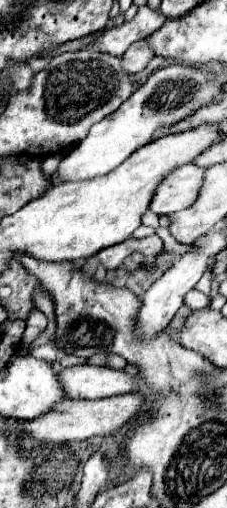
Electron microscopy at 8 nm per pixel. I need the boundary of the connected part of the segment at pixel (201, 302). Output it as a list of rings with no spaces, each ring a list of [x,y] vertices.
[[[191,290],[187,296],[185,296],[185,306],[189,306],[191,310],[203,310],[211,304],[211,298],[201,294],[199,290]]]

